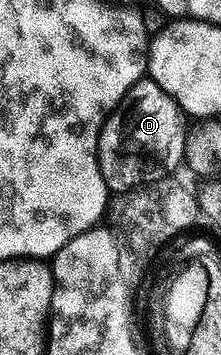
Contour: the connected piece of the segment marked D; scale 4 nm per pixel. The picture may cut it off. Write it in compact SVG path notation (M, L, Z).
M144 77L128 89L116 110L107 115L98 138L98 164L110 193L121 193L167 178L186 157L188 123L176 101L156 81Z

